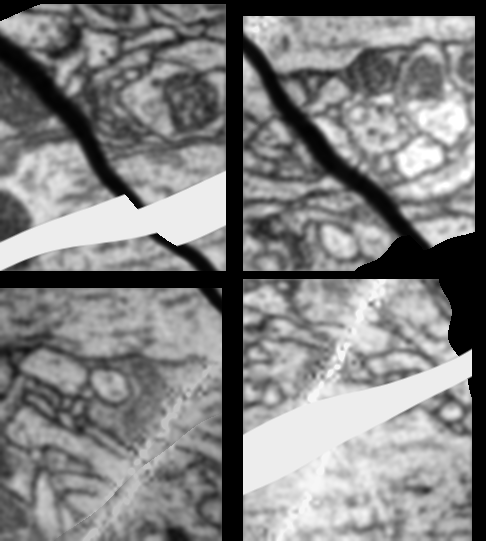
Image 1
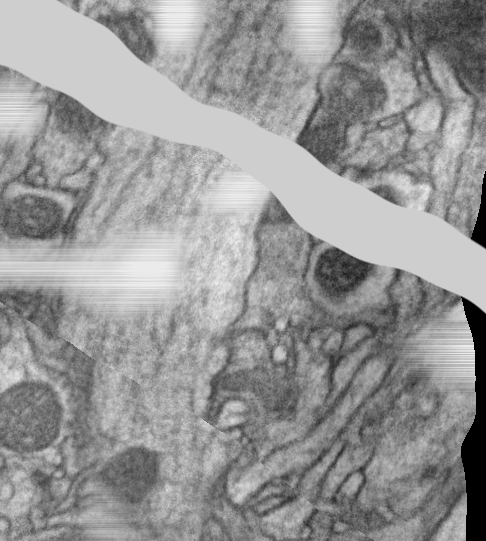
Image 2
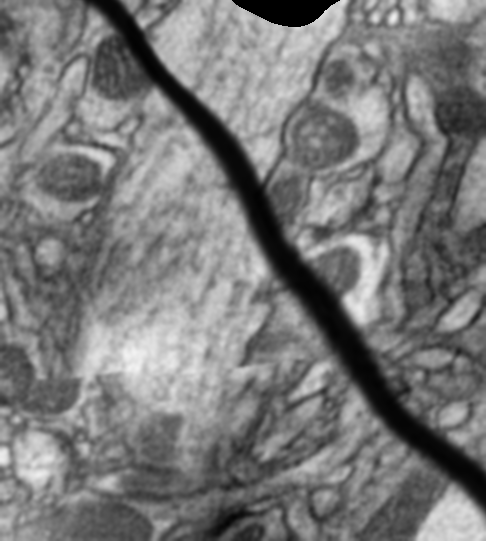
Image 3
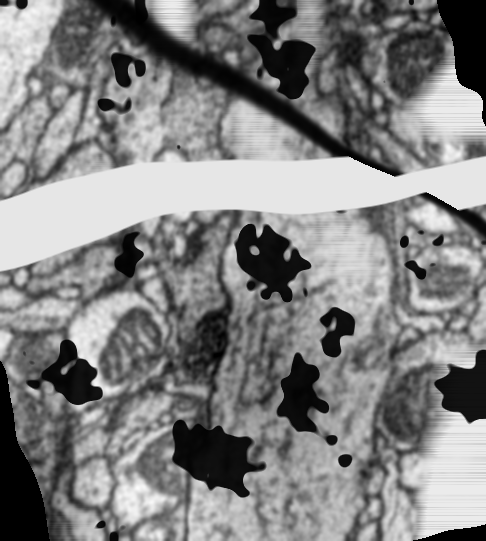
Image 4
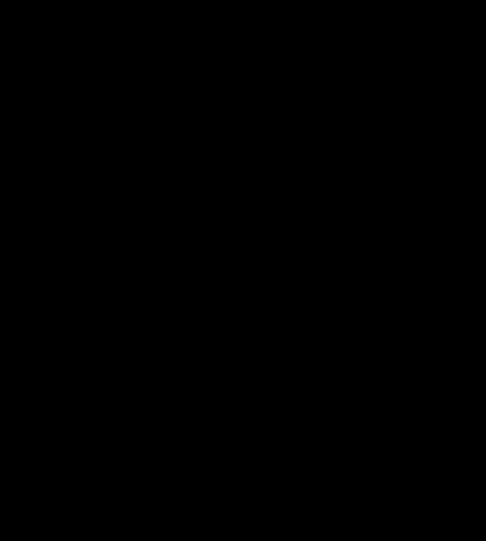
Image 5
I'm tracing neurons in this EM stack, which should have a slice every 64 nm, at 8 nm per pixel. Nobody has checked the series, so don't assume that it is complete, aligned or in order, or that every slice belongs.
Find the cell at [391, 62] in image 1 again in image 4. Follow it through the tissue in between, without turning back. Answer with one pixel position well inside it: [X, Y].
[200, 351]

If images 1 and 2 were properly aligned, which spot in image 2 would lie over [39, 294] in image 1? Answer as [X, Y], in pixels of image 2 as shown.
[177, 456]

